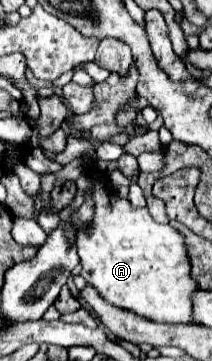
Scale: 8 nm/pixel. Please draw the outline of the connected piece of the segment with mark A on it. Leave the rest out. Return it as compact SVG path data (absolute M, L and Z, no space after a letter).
M86 170L78 180L78 194L70 206L60 210L62 220L70 220L82 206L86 190L94 198L94 220L86 230L78 230L78 256L82 262L82 276L90 282L100 296L120 308L134 310L144 318L156 322L192 322L190 294L196 290L196 282L190 278L190 262L182 236L168 224L158 224L150 218L148 208L130 206L128 198L120 198L116 192L98 186L108 186L106 174L100 170Z

